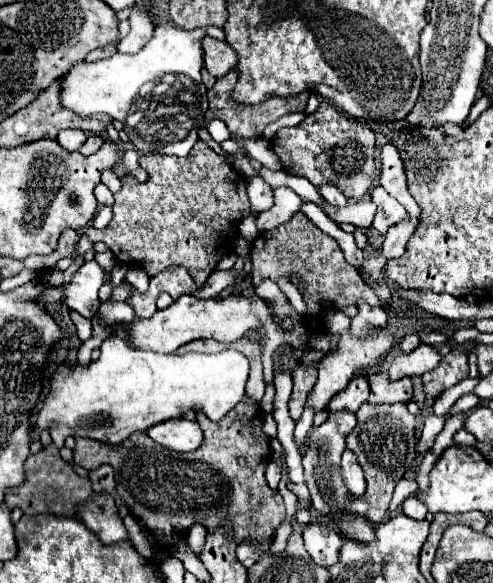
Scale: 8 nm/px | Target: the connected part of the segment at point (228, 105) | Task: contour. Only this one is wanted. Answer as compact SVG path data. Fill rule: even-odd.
M230 71L228 75L220 77L212 89L208 89L206 97L208 97L210 109L208 109L206 115L204 115L202 127L206 127L208 121L212 121L212 119L220 119L220 121L226 123L226 127L228 127L234 135L240 135L240 137L260 137L262 131L264 131L264 127L266 127L268 123L280 119L280 117L286 115L286 113L304 111L306 101L308 101L308 95L310 95L310 91L304 91L304 93L292 95L292 97L270 97L270 99L266 99L264 103L258 103L258 105L240 105L240 103L234 103L232 97L230 97L230 93L232 93L232 89L234 89L234 83L236 83L236 73Z

